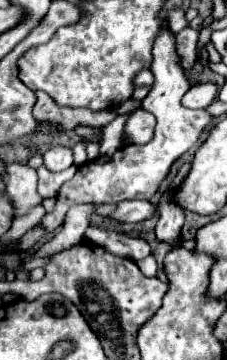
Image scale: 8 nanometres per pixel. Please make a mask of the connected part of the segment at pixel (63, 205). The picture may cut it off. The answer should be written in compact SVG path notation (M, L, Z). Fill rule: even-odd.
M164 31L156 39L156 49L152 49L154 61L150 71L154 73L156 81L152 85L152 91L148 93L146 99L142 99L142 107L150 111L156 117L156 133L154 139L148 145L128 145L118 149L112 157L98 157L96 161L84 163L78 167L76 175L66 181L56 197L56 207L52 213L46 213L40 221L44 233L52 233L64 223L64 215L74 203L120 203L126 199L150 199L160 181L168 175L170 165L186 153L200 137L204 127L210 123L210 115L202 109L192 111L184 109L180 105L182 95L188 91L188 81L180 69L178 53L176 53L176 43L174 43L174 33Z

